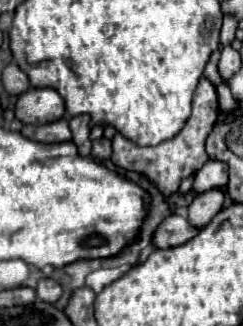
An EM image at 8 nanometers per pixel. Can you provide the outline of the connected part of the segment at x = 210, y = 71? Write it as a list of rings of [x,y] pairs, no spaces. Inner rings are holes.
[[[216,50],[211,55],[207,65],[205,66],[203,73],[204,77],[207,77],[207,79],[209,79],[209,81],[211,81],[213,85],[219,85],[219,83],[223,83],[223,77],[219,75],[217,69],[219,58],[220,58],[220,51]]]

